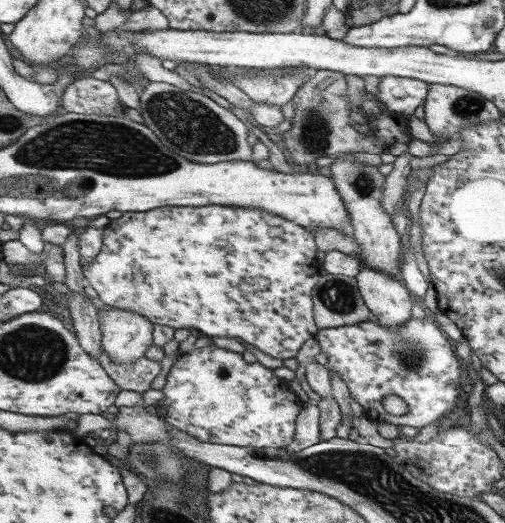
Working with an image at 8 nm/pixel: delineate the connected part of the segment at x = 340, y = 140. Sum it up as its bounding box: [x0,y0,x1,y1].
[283,70,383,164]

